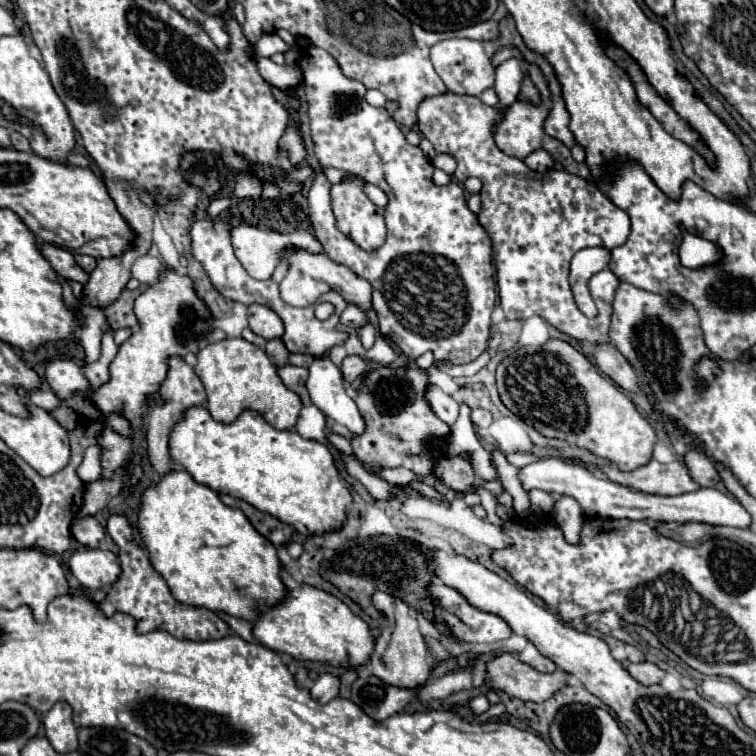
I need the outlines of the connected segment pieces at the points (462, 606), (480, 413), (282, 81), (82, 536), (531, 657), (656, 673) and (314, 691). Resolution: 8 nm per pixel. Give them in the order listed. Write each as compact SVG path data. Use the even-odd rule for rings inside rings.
M433 579L433 585L429 589L437 599L437 619L445 621L463 643L495 643L507 639L513 633L511 627L507 627L507 623L499 619L499 615L471 607L471 603L467 603L467 599L459 595L459 591L439 583L439 579Z
M473 409L473 411L471 411L471 421L473 421L475 427L487 429L493 419L491 419L491 413L485 411L485 409Z
M257 57L257 69L265 81L279 89L299 89L301 71L297 65L277 65L271 59Z
M85 517L79 523L75 523L73 535L81 545L85 545L89 549L97 549L99 543L105 539L105 531L95 517Z
M527 643L527 647L519 653L519 659L521 659L523 663L531 665L531 667L537 669L537 671L543 671L543 673L551 673L551 671L557 669L557 665L555 665L551 659L547 659L545 655L541 655L533 643Z
M621 661L621 665L631 673L633 679L637 679L641 685L657 685L665 677L665 671L659 669L655 663L643 661L643 663L631 663L631 661Z
M321 675L311 687L311 697L319 703L327 703L337 695L339 695L339 679L335 675Z

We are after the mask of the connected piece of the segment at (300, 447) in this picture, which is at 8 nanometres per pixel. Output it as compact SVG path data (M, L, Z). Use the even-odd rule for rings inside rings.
M191 407L187 409L183 421L173 427L169 439L169 451L175 463L183 465L197 483L209 485L217 493L227 493L231 497L243 499L263 513L277 517L279 521L291 525L301 535L323 535L329 531L339 531L347 521L347 507L353 503L347 483L335 469L335 459L331 451L317 441L303 439L299 433L279 431L271 427L257 411L243 411L237 421L225 425L217 423L207 409Z

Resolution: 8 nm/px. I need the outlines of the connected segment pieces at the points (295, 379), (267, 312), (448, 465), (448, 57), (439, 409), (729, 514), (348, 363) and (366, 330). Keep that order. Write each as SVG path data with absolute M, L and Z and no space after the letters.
M283 365L283 367L277 367L277 373L279 373L279 377L283 379L283 383L301 397L303 405L309 405L309 403L311 403L311 401L309 401L309 393L307 393L307 389L305 389L305 381L307 381L307 369L305 369L305 367Z
M259 303L249 305L249 327L265 339L273 339L273 337L283 335L283 323L281 323L279 315Z
M441 455L435 461L435 475L439 479L443 479L445 485L449 485L451 489L455 489L459 493L467 493L471 487L483 487L483 489L491 491L493 497L497 499L505 491L501 481L487 483L485 479L479 479L467 461L453 457L453 455Z
M471 39L441 41L435 47L431 47L431 63L449 91L479 97L487 87L493 87L495 67L491 67L491 55L495 55L495 51L499 51L499 49L495 49L499 43L495 43L495 41L489 41L489 43L483 41L483 45L473 45L473 43L477 43L477 41L471 41Z
M433 383L427 385L427 389L425 389L425 399L427 399L429 407L435 411L435 415L437 415L441 421L445 421L449 427L457 421L459 403L457 403L451 395L443 393L437 385L433 385Z
M541 459L531 463L519 471L519 479L525 491L543 489L553 495L571 495L583 509L587 517L609 517L609 519L653 519L653 521L697 521L711 525L729 525L729 527L749 527L751 515L743 509L743 505L731 497L721 493L715 487L701 487L693 493L683 493L675 497L649 495L641 491L631 491L623 485L617 485L609 479L595 477L589 469L565 463L561 459Z
M349 355L349 357L343 359L341 371L343 371L345 381L353 383L357 377L361 377L367 371L367 363L361 357L357 357L357 355Z
M367 325L363 329L357 329L357 333L359 333L359 339L361 339L363 347L365 349L371 349L373 347L373 341L375 341L375 329L373 329L373 325Z

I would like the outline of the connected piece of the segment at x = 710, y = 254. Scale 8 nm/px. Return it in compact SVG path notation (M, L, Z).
M683 231L679 259L681 259L681 265L689 267L689 269L711 267L711 265L719 265L723 261L723 251L717 247L717 243L691 235L689 231Z

